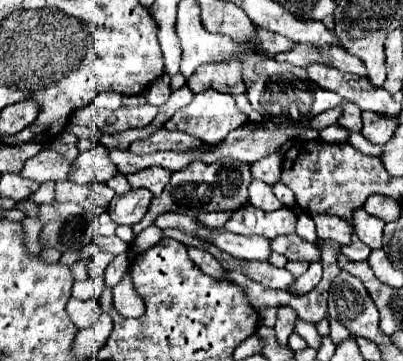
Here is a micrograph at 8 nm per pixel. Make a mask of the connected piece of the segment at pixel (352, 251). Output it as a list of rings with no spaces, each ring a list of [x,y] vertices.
[[[353,231],[351,244],[342,246],[341,253],[346,255],[350,261],[366,261],[368,255],[370,255],[370,247],[364,247],[364,243],[360,241]]]

